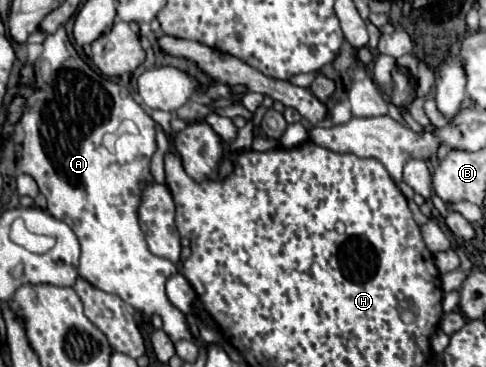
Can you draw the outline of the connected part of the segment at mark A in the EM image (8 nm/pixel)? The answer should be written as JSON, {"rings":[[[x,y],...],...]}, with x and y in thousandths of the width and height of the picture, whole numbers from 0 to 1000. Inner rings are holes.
{"rings":[[[123,74],[111,95],[99,95],[91,106],[91,139],[70,172],[70,215],[74,248],[70,232],[49,232],[45,243],[49,302],[37,341],[49,357],[49,384],[45,384],[45,428],[33,439],[33,460],[74,488],[82,526],[99,548],[95,575],[107,591],[132,602],[156,635],[169,673],[160,722],[165,755],[177,760],[198,787],[243,804],[259,831],[272,831],[300,864],[329,858],[337,875],[337,902],[358,935],[370,924],[395,929],[379,853],[366,847],[346,820],[337,793],[346,755],[358,749],[366,733],[354,711],[305,684],[296,635],[284,608],[284,564],[292,548],[292,520],[313,493],[309,433],[321,411],[313,319],[276,275],[276,264],[259,237],[230,226],[218,210],[206,210],[165,161],[132,74]],[[255,324],[276,330],[276,341],[284,346],[284,368],[276,368],[276,401],[239,401],[239,417],[230,417],[214,401],[210,379],[218,362],[239,362],[243,341]]]}

